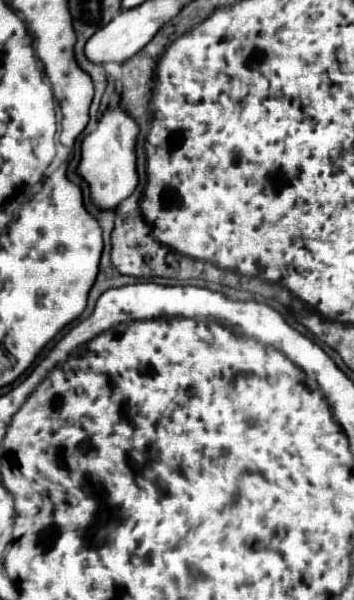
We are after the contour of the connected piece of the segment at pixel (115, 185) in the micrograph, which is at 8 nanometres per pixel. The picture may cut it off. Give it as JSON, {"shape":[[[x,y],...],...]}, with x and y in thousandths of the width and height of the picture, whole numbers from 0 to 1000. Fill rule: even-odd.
{"shape":[[[333,175],[328,182],[305,182],[277,205],[277,215],[237,228],[232,235],[232,262],[215,278],[215,288],[249,305],[260,338],[277,348],[328,348],[339,335],[367,328],[390,308],[384,292],[384,258],[379,238],[390,225],[384,202]]]}

